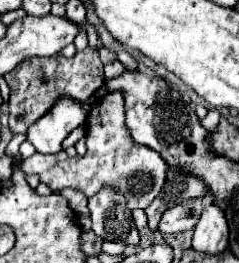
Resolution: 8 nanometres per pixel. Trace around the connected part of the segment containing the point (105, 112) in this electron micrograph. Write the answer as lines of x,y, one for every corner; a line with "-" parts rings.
120,90
102,96
88,112
86,146
88,152
84,156
78,156
76,160
70,158
65,150
56,154
34,154
32,158
20,162
20,170
26,176
38,174
40,182
50,186
54,194
60,194
60,190
64,188
74,188
90,198
100,192
100,188
114,188
126,198
126,206
130,210
148,208
150,202
160,194
166,182
168,164
152,148
136,144
132,140
124,124
124,94

